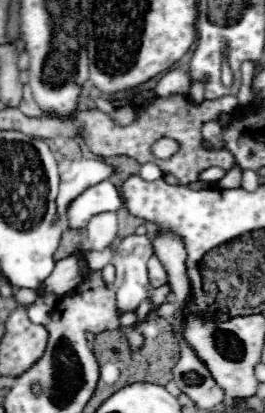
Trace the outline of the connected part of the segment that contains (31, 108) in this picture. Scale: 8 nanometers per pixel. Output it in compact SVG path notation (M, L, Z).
M24 85L24 99L20 103L20 111L28 117L42 117L42 109L36 105L34 97L32 97L32 91L28 85Z

